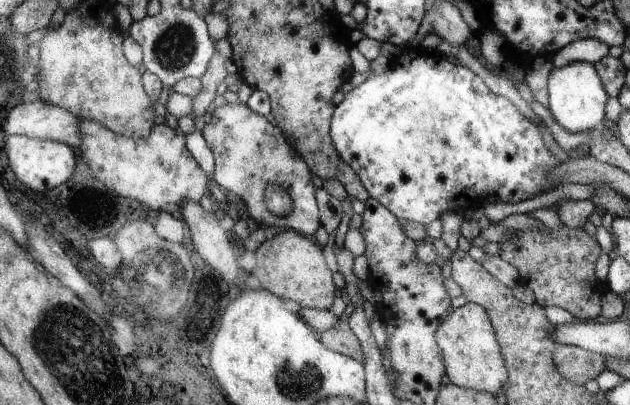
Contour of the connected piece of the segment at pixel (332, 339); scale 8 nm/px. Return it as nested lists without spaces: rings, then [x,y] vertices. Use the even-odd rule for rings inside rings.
[[[339,320],[335,327],[320,333],[319,338],[333,351],[339,351],[340,354],[356,359],[362,364],[365,361],[362,343],[350,328],[349,323]]]

